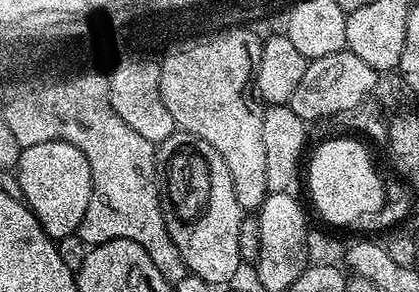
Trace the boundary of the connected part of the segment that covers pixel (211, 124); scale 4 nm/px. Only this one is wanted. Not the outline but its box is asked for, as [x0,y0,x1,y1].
[159,28,267,212]

